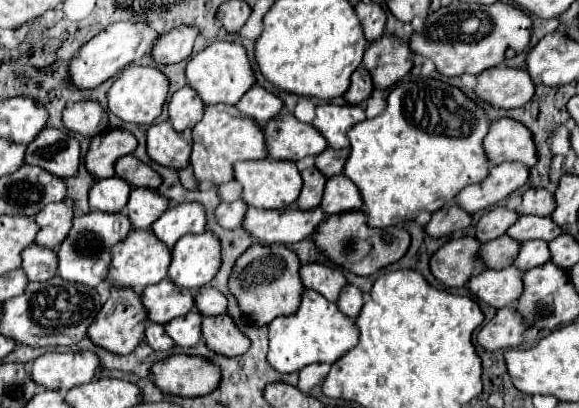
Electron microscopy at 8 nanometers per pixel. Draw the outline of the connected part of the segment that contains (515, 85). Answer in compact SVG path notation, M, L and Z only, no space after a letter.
M496 66L478 76L474 90L494 108L520 108L534 96L536 84L524 68Z

